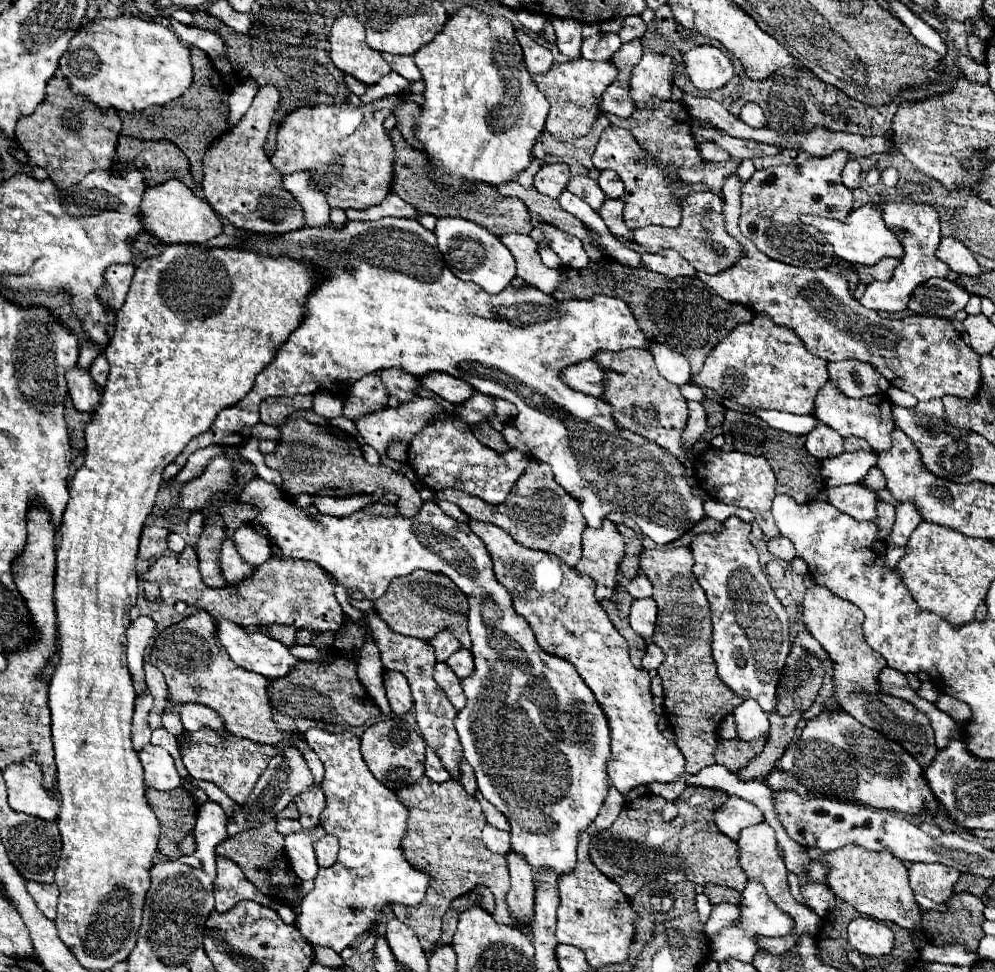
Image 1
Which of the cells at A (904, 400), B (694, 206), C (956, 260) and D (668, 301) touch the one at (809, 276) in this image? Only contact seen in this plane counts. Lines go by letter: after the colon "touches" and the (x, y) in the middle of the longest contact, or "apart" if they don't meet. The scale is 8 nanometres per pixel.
A: touches (905, 391)
B: touches (733, 237)
C: apart
D: touches (723, 297)

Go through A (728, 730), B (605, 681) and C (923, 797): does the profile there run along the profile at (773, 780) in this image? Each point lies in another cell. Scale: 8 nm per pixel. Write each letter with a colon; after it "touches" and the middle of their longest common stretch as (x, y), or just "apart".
A: apart
B: touches (767, 787)
C: touches (794, 778)

